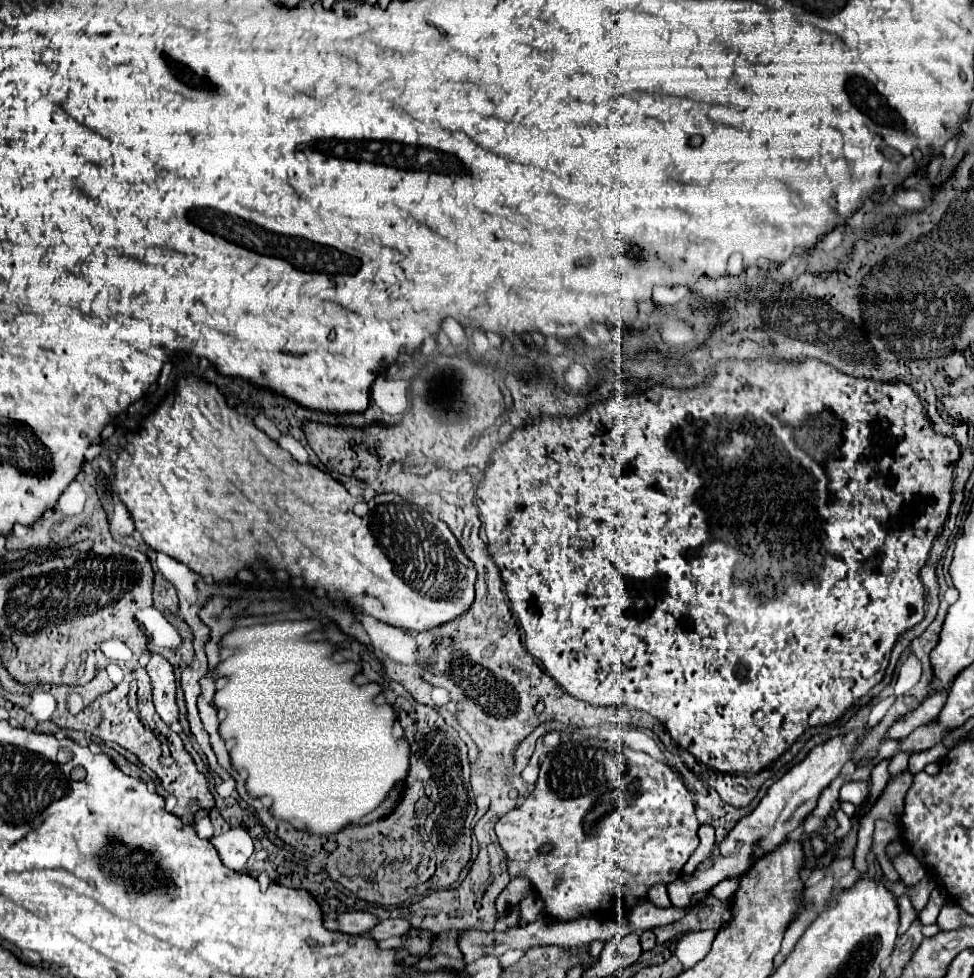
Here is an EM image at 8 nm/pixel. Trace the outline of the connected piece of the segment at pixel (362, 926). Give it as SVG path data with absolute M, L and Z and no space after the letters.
M352 911L352 913L344 913L338 917L340 921L340 931L348 933L348 935L364 935L368 933L368 929L372 929L372 925L376 925L380 919L372 913L362 913L362 911Z

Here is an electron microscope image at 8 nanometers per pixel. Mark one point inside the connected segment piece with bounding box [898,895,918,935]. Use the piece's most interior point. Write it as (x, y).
(907, 912)

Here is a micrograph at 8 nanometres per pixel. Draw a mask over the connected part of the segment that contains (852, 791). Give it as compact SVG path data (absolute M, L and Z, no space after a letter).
M848 781L848 783L842 785L840 799L838 799L834 809L838 809L840 801L850 801L850 803L854 803L858 807L858 805L862 805L862 801L866 797L868 797L868 781Z

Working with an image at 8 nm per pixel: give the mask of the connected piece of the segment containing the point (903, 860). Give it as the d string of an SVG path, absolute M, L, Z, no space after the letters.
M902 853L894 865L896 865L896 871L906 887L914 887L926 875L924 865L912 853Z

